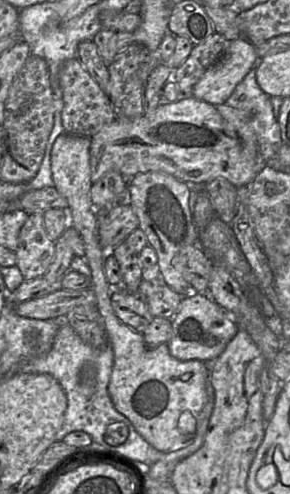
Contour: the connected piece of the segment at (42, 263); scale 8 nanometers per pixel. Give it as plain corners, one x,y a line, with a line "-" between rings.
30,213
19,233
16,266
24,280
42,278
55,255
55,243
48,237
43,224
43,213

